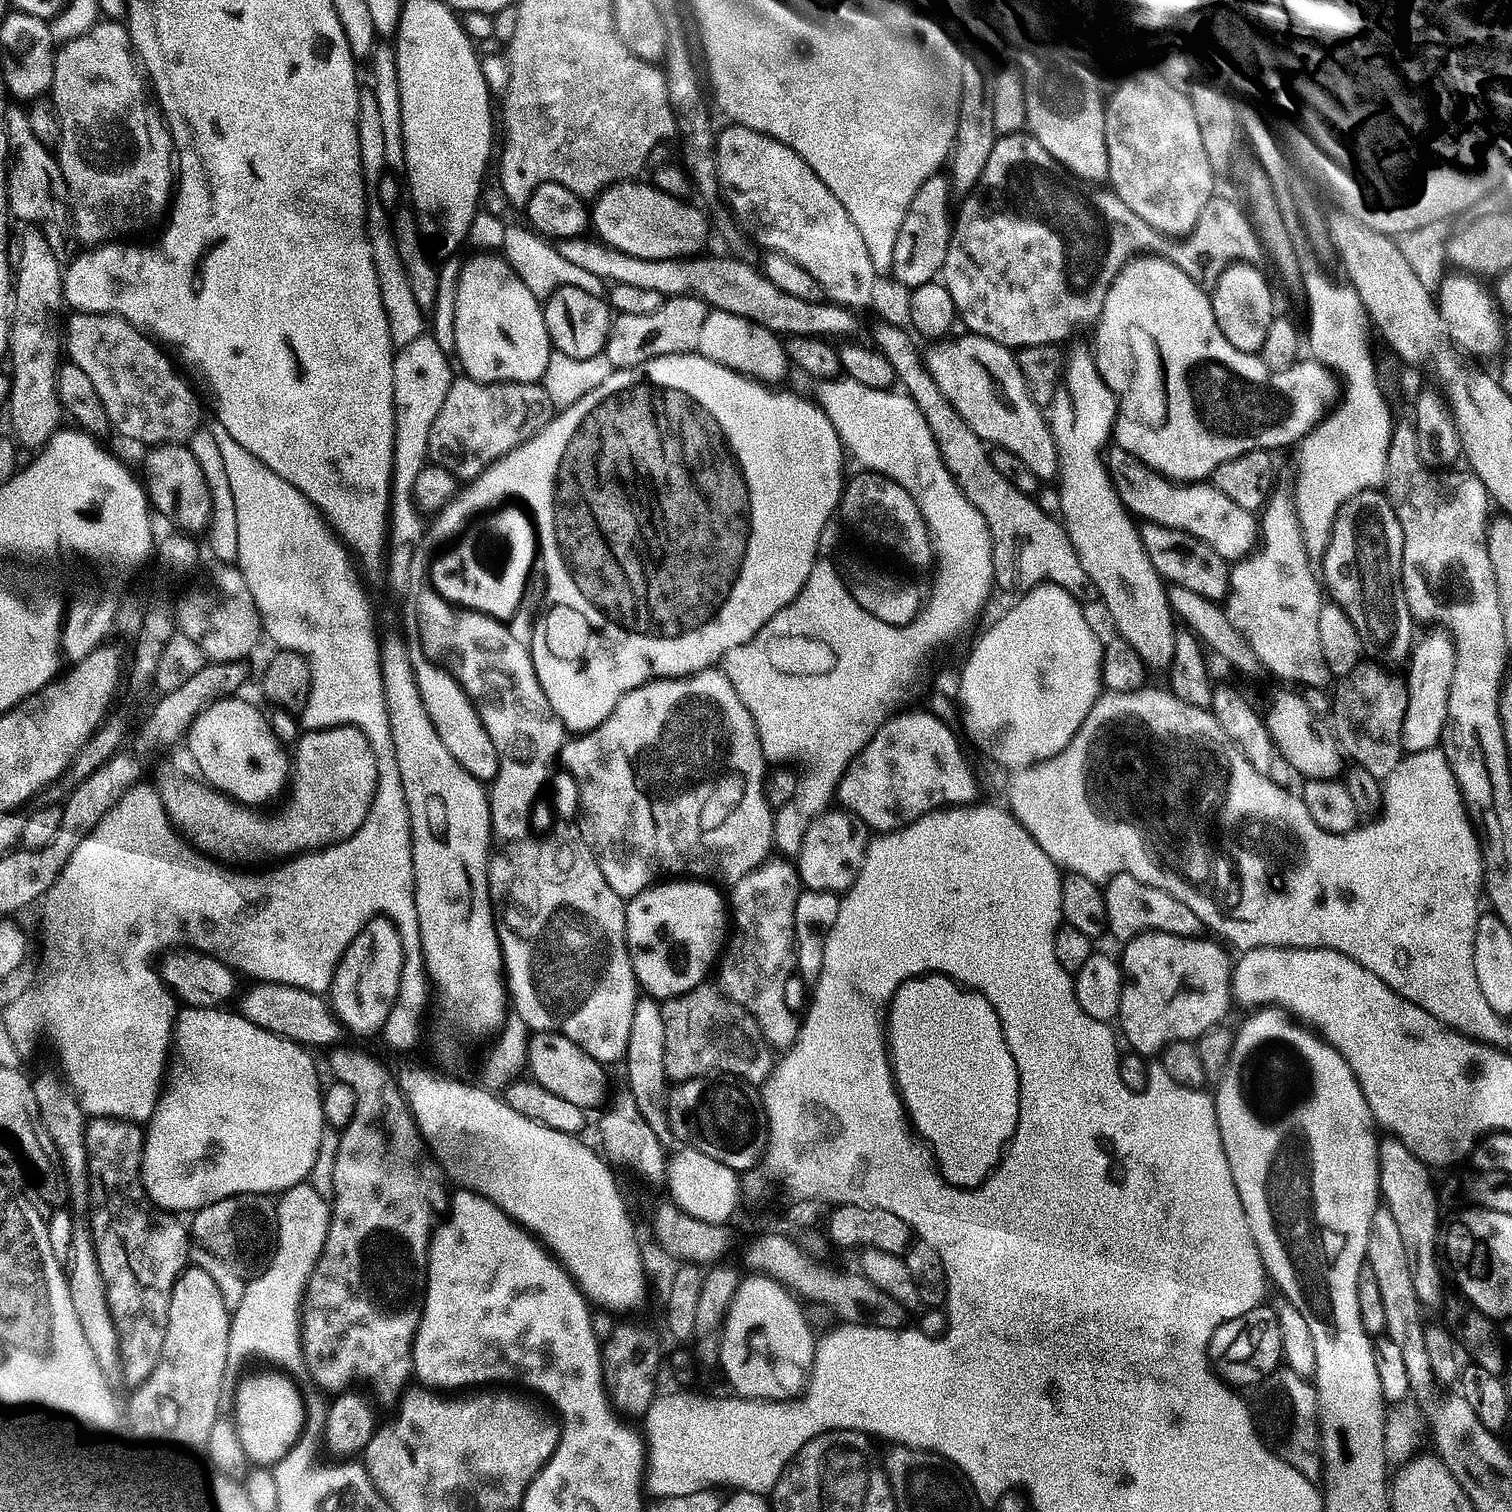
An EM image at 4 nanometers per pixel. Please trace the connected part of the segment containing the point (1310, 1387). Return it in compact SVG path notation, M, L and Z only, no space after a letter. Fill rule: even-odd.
M1281 1366L1274 1375L1256 1385L1250 1396L1250 1407L1261 1440L1278 1459L1313 1482L1325 1475L1320 1434L1320 1400L1311 1379L1303 1380L1298 1373L1291 1372L1287 1366Z

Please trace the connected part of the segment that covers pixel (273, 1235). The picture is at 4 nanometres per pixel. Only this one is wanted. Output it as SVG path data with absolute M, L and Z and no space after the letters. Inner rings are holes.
M242 1194L214 1202L195 1213L191 1231L204 1239L204 1244L224 1264L233 1264L240 1272L259 1274L272 1262L280 1241L277 1201L271 1195Z

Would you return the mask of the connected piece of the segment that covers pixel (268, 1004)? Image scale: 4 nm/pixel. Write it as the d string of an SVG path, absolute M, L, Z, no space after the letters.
M256 982L251 987L244 997L239 997L241 1000L238 1012L254 1026L275 1036L282 1036L285 1040L293 1040L309 1050L328 1047L331 1049L343 1041L340 1039L345 1038L346 1032L332 1012L332 1005L324 996L315 996L313 992L285 984Z

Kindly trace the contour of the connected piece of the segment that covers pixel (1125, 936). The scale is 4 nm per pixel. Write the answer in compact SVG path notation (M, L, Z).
M1115 876L1107 881L1103 889L1106 904L1107 931L1117 941L1127 942L1144 936L1148 932L1161 932L1178 938L1196 938L1205 931L1204 923L1186 906L1186 902L1178 902L1166 894L1166 890L1154 890L1154 886L1146 886L1146 882L1138 882L1138 878Z

